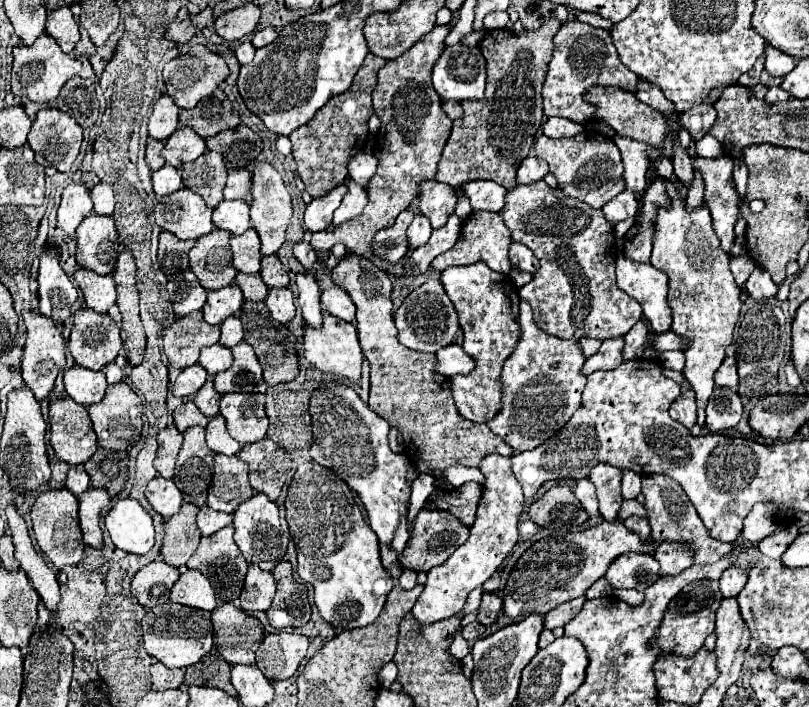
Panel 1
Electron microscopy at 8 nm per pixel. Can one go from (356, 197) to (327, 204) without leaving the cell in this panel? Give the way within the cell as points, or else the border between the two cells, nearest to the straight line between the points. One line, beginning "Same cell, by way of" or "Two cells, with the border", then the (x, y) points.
Two cells, with the border (332, 223), (333, 214), (336, 212), (336, 209), (338, 209), (338, 207), (341, 205), (344, 195), (348, 192), (348, 186), (350, 184), (351, 179)

